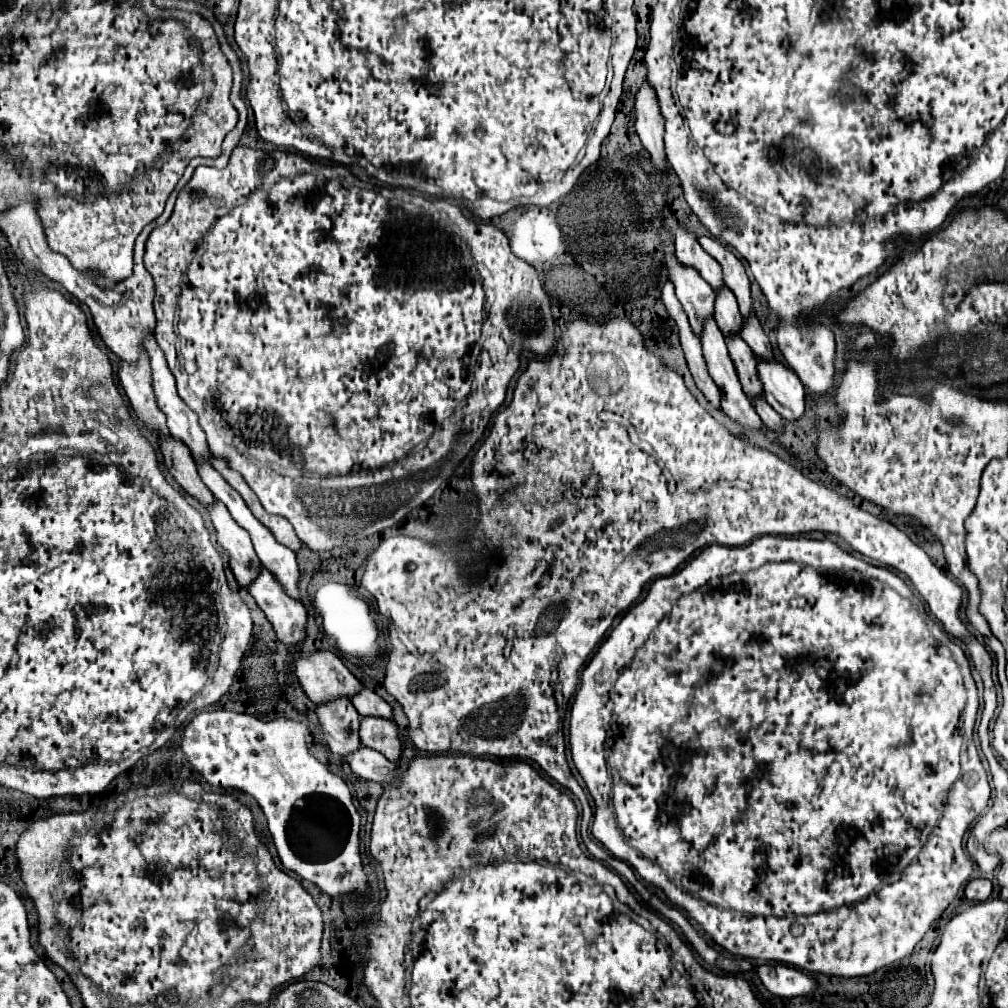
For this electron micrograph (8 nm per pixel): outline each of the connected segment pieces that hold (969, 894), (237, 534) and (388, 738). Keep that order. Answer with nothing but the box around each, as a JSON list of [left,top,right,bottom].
[[965,879,991,901],[209,501,261,587],[361,717,401,761]]

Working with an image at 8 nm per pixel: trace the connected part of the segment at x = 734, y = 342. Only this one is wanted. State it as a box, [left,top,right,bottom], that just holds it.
[725,335,763,397]

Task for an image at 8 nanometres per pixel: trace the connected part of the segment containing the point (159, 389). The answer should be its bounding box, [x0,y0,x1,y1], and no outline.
[145,337,211,463]

